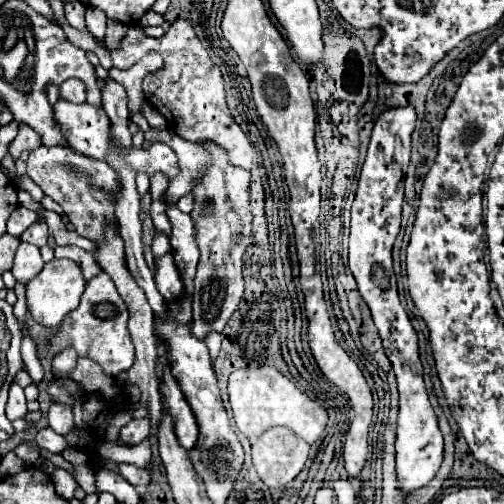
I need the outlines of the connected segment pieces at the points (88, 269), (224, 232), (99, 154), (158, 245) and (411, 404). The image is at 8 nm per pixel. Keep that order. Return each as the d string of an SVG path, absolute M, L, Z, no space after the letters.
M55 247L55 257L65 257L65 259L75 261L81 267L85 279L93 279L95 275L101 273L101 267L95 263L93 255L79 247Z
M201 143L211 155L213 165L205 179L195 185L195 209L191 217L197 227L197 245L201 259L197 265L195 293L193 293L193 327L191 333L197 339L205 339L207 333L221 333L233 311L243 297L241 257L251 243L251 211L249 211L249 171L229 165L227 155L213 143Z
M59 97L59 101L55 103L55 119L61 125L63 137L77 153L83 153L93 159L105 159L111 151L111 121L107 119L103 109L97 109L89 103L75 105Z
M155 229L155 235L153 235L153 255L155 257L161 257L161 255L165 255L167 251L171 251L171 245L169 245L169 237L165 235L165 233L161 233L161 231L157 231Z
M395 107L395 109L385 109L377 121L375 121L375 127L373 127L373 135L371 135L371 143L369 143L369 149L367 149L367 157L365 157L365 163L363 163L363 169L361 169L361 175L359 175L358 187L357 187L357 197L353 201L353 207L351 207L351 235L349 235L349 267L353 271L353 276L355 281L357 281L357 287L359 287L359 293L363 297L363 301L369 305L371 309L371 317L373 317L373 323L383 339L383 349L385 349L385 355L389 357L391 365L393 365L393 371L395 371L395 377L397 377L397 387L399 387L399 415L397 415L397 443L395 443L395 449L397 449L397 479L399 479L399 485L405 493L411 493L423 485L427 485L437 469L441 467L441 459L443 459L443 435L439 431L439 425L437 425L437 417L433 413L433 407L429 405L429 397L425 393L425 383L423 383L423 365L419 361L419 347L417 347L417 335L411 327L411 321L399 301L399 295L397 295L397 281L395 273L393 273L393 259L391 259L391 249L393 249L393 243L397 238L397 233L399 233L399 227L401 227L401 207L403 207L403 177L405 177L405 171L403 167L407 167L411 156L411 141L412 133L415 129L415 119L417 119L417 113L413 107Z

